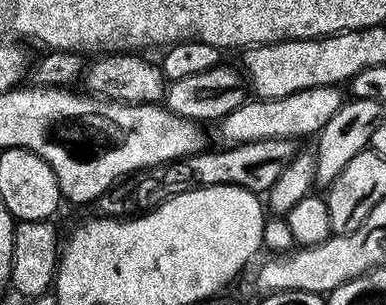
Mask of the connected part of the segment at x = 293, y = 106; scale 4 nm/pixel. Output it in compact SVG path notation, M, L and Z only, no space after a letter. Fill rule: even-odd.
M338 85L329 87L310 87L309 90L297 91L285 98L260 100L253 98L244 101L237 110L231 111L219 122L218 128L226 143L249 144L252 141L263 141L265 138L294 139L301 136L316 135L333 114L345 102L345 94ZM252 100L252 101L251 101Z

